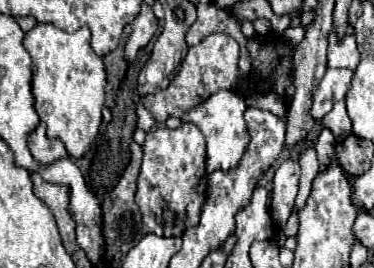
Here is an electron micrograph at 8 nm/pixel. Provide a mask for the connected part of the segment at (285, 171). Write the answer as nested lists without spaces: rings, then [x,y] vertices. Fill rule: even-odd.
[[[293,158],[281,162],[281,166],[275,172],[271,216],[275,218],[275,222],[279,222],[281,228],[285,228],[285,222],[293,210],[293,202],[299,190],[299,178],[301,178],[301,166]]]

